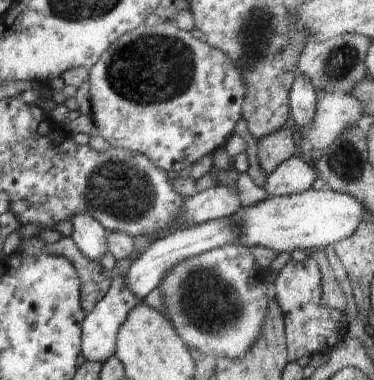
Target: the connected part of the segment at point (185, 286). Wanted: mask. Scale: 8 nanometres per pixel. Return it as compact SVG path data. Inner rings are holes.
M238 242L188 257L164 278L159 289L165 314L182 340L188 347L196 348L200 354L214 355L216 358L241 359L253 349L264 329L269 300L274 298L273 283L267 279L266 270L253 258L249 247Z

